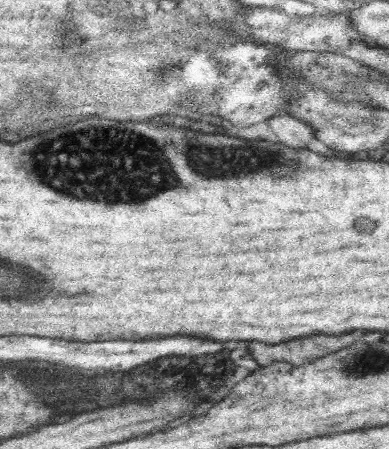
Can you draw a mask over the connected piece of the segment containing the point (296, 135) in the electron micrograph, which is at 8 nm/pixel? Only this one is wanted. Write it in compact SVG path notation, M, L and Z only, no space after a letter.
M291 116L271 118L267 124L271 132L279 138L279 142L291 144L294 149L308 149L307 143L313 140L313 128Z

